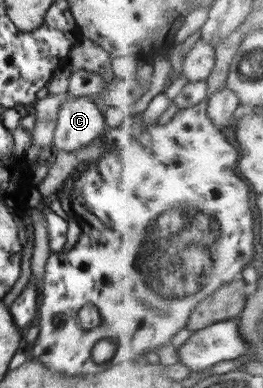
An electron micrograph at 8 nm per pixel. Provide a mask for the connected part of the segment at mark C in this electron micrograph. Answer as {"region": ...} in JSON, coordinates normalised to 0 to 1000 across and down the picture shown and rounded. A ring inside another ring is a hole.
{"region":[[[232,250],[209,294],[213,320],[194,381],[270,392],[376,353],[392,335],[426,330],[433,307],[411,307],[338,250]]]}

